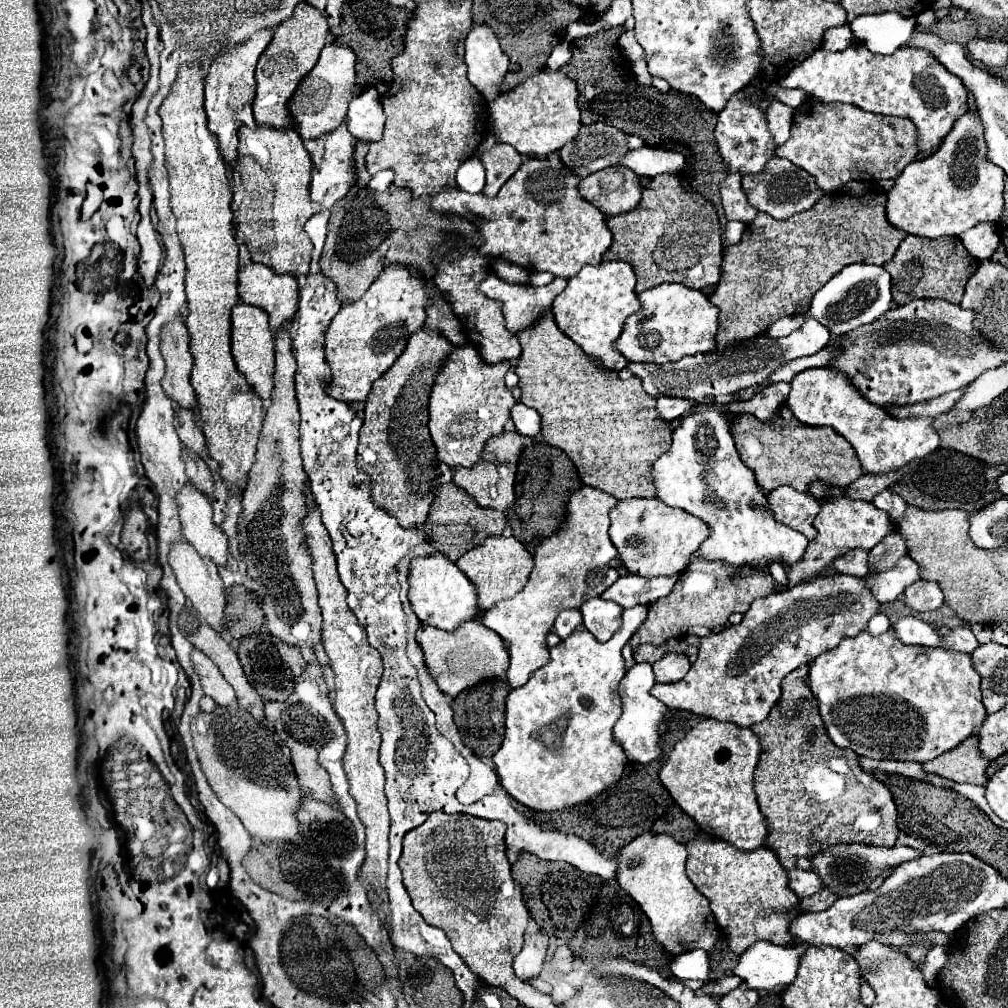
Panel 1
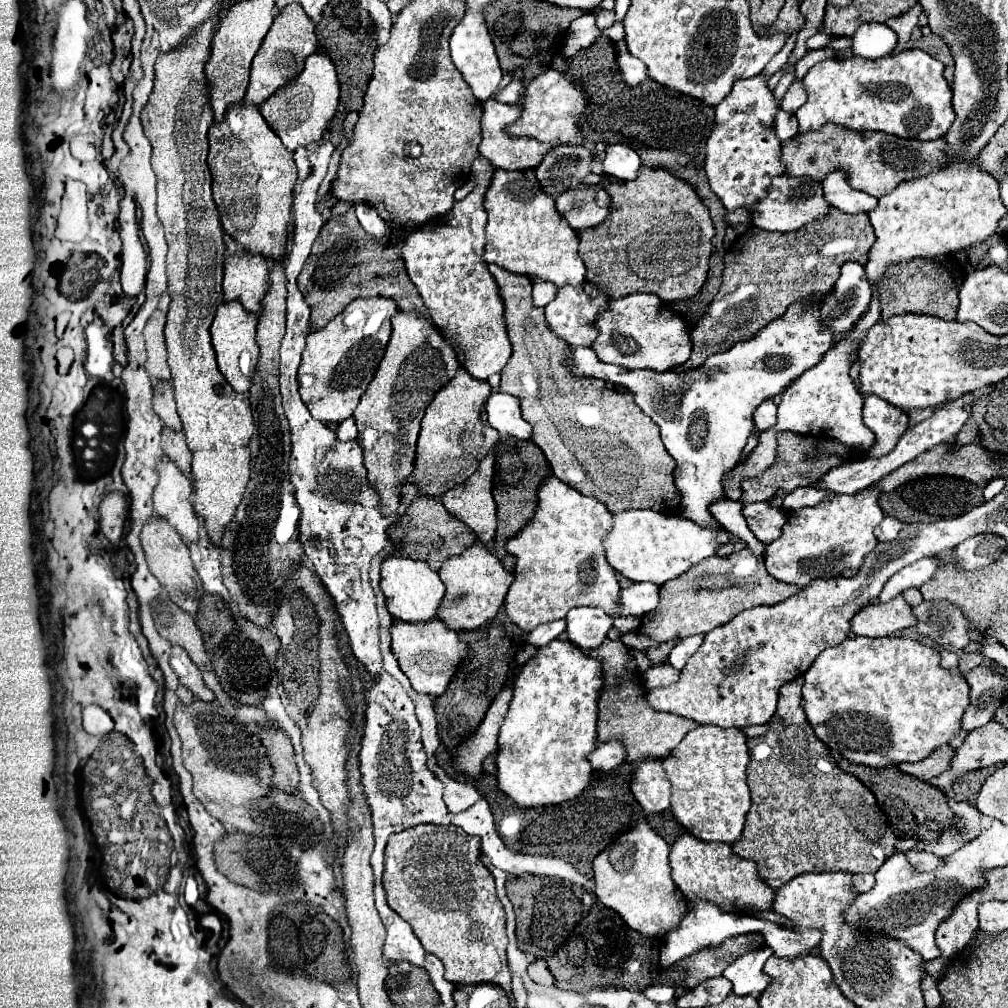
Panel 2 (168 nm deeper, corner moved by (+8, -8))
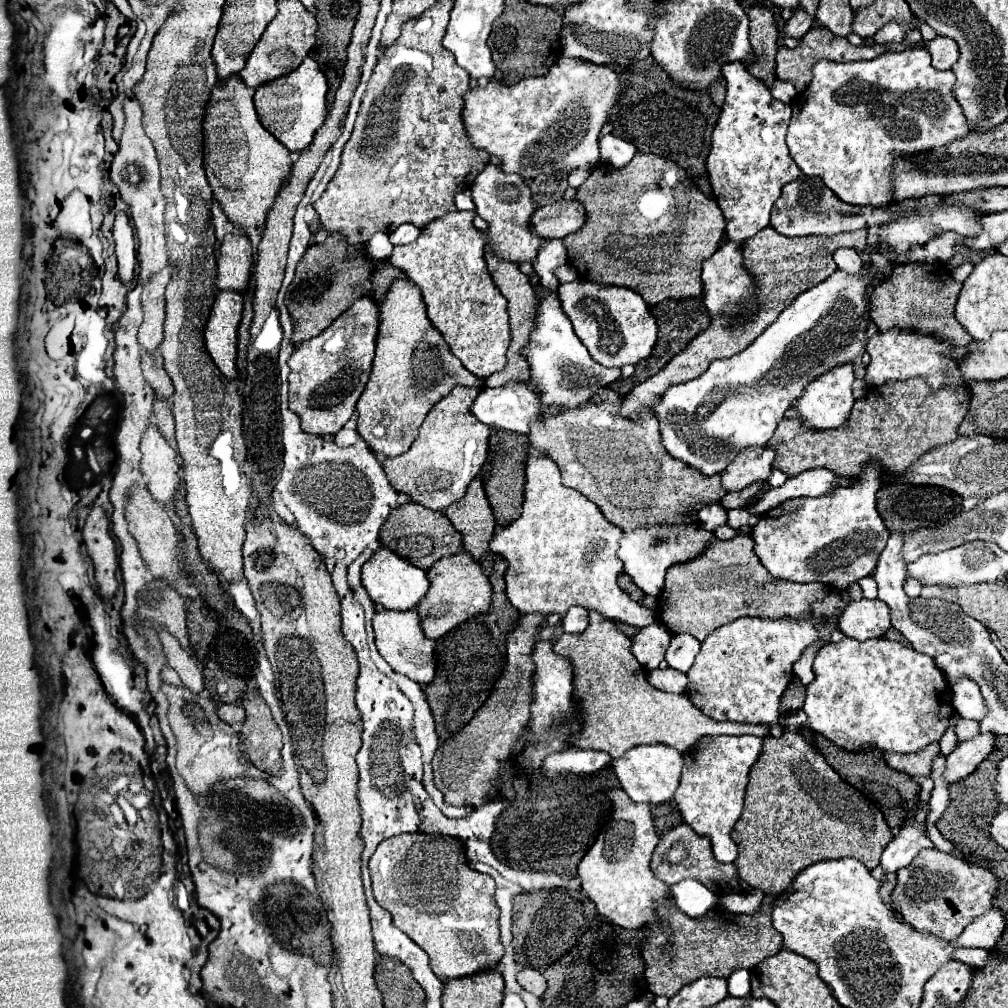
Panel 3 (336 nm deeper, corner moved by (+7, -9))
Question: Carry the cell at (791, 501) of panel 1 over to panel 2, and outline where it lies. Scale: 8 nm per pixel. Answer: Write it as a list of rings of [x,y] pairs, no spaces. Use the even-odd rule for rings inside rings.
[[[767,501],[745,505],[741,513],[747,521],[747,527],[763,543],[775,541],[781,535],[781,527],[787,521],[783,509],[773,509]]]

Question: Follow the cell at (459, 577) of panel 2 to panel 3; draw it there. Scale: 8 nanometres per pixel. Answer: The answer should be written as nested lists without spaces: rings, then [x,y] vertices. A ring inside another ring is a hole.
[[[458,552],[454,556],[446,556],[438,560],[428,570],[428,580],[430,580],[430,592],[420,602],[420,608],[416,608],[428,638],[436,640],[448,634],[450,630],[454,630],[456,626],[464,624],[468,618],[482,614],[490,608],[492,584],[484,574],[484,568],[480,566],[480,562],[476,562],[468,552]]]

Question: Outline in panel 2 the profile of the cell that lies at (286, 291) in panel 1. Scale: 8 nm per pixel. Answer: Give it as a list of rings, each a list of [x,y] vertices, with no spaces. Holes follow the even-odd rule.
[[[247,251],[225,259],[223,293],[227,301],[237,299],[247,311],[259,313],[263,291],[269,287],[269,263],[261,255]]]

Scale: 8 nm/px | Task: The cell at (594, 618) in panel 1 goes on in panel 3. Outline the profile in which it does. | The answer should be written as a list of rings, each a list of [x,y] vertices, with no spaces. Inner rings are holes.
[[[572,606],[568,610],[568,614],[564,616],[564,620],[562,620],[564,632],[568,632],[568,634],[580,634],[580,632],[584,632],[588,628],[588,622],[590,622],[588,616],[590,616],[590,610],[586,610],[582,606]]]

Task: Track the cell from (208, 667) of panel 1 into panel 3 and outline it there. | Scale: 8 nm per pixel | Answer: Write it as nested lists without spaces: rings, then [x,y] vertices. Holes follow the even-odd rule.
[[[160,630],[158,636],[160,636],[160,642],[164,646],[168,666],[178,672],[180,680],[184,682],[184,686],[188,690],[192,690],[196,694],[202,692],[204,690],[204,676],[202,676],[200,668],[196,666],[196,662],[188,656],[188,652],[184,652],[184,648],[178,644],[178,640],[172,634],[168,634],[166,630]]]

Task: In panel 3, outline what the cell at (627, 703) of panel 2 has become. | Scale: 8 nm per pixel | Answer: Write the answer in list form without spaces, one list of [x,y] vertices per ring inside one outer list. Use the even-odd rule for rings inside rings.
[[[592,610],[592,620],[580,636],[562,634],[554,650],[568,656],[574,664],[574,694],[580,704],[580,726],[574,726],[572,744],[582,750],[604,750],[614,760],[622,758],[630,748],[642,744],[664,744],[686,752],[698,738],[714,734],[742,736],[752,734],[766,738],[768,726],[748,726],[736,722],[708,720],[684,694],[670,694],[652,688],[646,680],[646,670],[630,652],[630,638],[616,630],[614,622],[604,620]]]

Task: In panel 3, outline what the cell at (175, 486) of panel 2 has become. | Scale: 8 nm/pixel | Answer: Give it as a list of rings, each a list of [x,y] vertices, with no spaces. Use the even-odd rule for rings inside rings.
[[[152,426],[144,434],[142,450],[142,476],[152,498],[162,506],[172,506],[176,500],[176,488],[182,484],[182,466],[178,464],[176,450],[160,436]]]

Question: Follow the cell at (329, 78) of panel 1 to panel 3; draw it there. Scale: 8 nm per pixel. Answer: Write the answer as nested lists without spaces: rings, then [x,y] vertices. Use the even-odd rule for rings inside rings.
[[[308,56],[288,76],[276,78],[260,86],[254,94],[254,106],[262,126],[272,136],[276,136],[290,152],[300,152],[308,148],[308,144],[314,140],[316,130],[326,120],[326,114],[328,114],[326,96],[328,96],[328,78],[320,70],[320,64]]]

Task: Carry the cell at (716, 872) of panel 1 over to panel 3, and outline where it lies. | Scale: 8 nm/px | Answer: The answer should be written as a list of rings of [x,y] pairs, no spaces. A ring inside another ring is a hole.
[[[680,824],[680,826],[672,828],[668,834],[664,834],[664,836],[660,838],[660,844],[658,844],[658,848],[656,848],[654,856],[652,856],[652,872],[654,872],[654,876],[656,876],[658,880],[662,880],[662,882],[666,882],[666,884],[670,884],[670,886],[672,886],[672,884],[678,884],[678,882],[684,880],[684,878],[694,878],[694,880],[702,882],[708,890],[716,892],[718,896],[724,896],[724,894],[742,894],[742,892],[744,892],[744,890],[742,890],[742,882],[740,882],[740,878],[738,878],[738,874],[736,874],[736,866],[734,866],[734,864],[720,864],[720,862],[716,862],[716,858],[714,858],[714,854],[712,854],[710,840],[704,838],[704,836],[698,836],[688,824]],[[674,844],[684,844],[684,848],[686,848],[686,860],[678,862],[678,864],[670,864],[670,862],[666,862],[664,856],[662,856],[662,854],[666,854]]]

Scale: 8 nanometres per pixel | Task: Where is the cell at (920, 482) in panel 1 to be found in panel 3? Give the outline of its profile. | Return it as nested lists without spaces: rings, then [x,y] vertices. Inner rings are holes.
[[[890,482],[878,490],[878,512],[888,530],[906,534],[922,526],[936,526],[948,522],[954,514],[962,512],[962,500],[962,496],[938,486],[912,486],[902,482]]]

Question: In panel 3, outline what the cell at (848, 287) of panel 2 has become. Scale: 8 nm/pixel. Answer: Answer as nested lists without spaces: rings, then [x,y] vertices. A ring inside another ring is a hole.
[[[838,248],[834,252],[834,260],[836,260],[838,268],[850,276],[856,276],[856,274],[860,274],[860,270],[864,270],[862,254],[852,248]]]

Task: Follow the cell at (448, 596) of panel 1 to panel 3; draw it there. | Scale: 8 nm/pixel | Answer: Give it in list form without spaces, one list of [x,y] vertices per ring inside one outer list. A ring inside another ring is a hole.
[[[380,548],[366,564],[364,564],[364,572],[362,572],[362,584],[368,590],[370,598],[374,600],[374,604],[380,604],[386,610],[398,610],[398,612],[406,612],[406,610],[414,610],[420,600],[426,596],[428,588],[430,588],[430,580],[426,576],[426,572],[410,562],[406,562],[404,558],[396,556],[392,550],[388,548]]]

